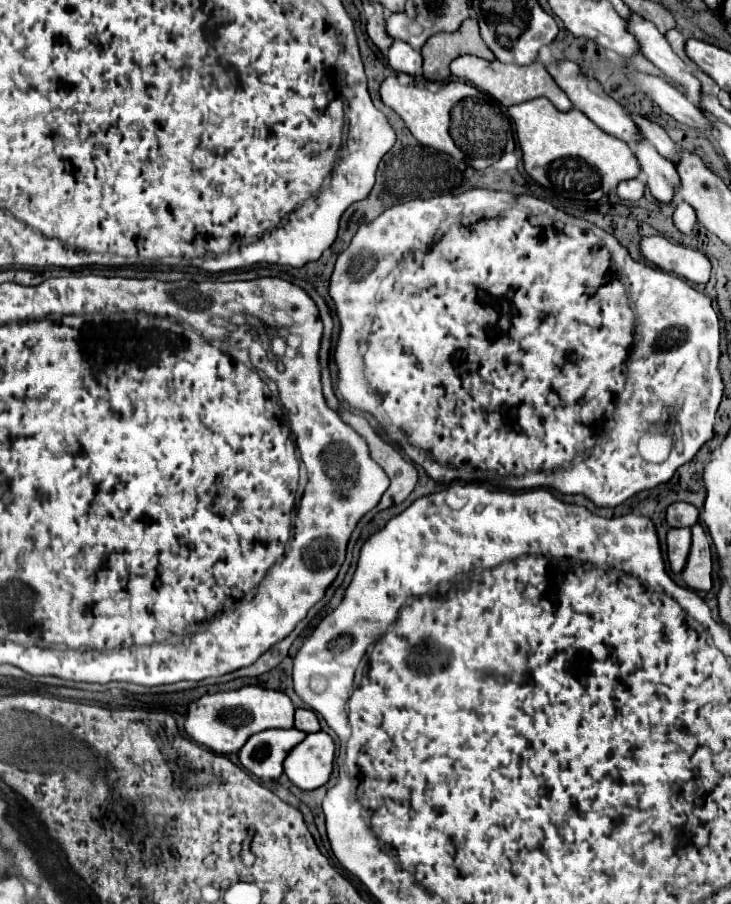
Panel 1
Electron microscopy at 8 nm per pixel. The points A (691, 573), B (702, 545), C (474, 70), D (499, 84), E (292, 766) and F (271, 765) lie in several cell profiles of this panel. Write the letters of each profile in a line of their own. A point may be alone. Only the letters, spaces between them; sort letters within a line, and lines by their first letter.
A B
C D
E
F

